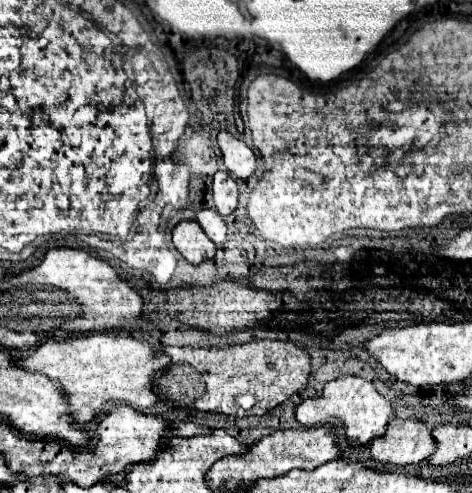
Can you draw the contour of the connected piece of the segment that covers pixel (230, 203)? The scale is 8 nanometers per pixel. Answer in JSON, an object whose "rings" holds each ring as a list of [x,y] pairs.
{"rings":[[[216,172],[212,190],[214,190],[216,210],[222,216],[232,214],[238,206],[238,184],[236,184],[236,180],[228,172]]]}

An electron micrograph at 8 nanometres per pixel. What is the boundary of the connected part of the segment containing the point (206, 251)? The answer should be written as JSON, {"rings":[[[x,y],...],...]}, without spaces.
{"rings":[[[180,222],[174,232],[172,240],[176,250],[190,262],[202,264],[204,260],[212,260],[216,254],[216,244],[202,232],[198,222]]]}

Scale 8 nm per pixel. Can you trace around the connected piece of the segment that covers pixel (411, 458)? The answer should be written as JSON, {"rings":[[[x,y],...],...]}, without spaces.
{"rings":[[[390,420],[384,436],[370,442],[370,454],[376,462],[412,466],[426,460],[436,450],[426,424],[418,420]]]}

